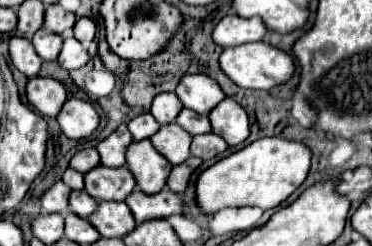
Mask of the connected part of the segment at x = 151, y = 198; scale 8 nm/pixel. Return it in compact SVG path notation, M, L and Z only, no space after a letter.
M163 187L157 195L133 191L129 199L125 199L125 203L137 223L143 223L145 219L163 219L173 213L183 213L183 203L179 201L179 195L169 191L169 187Z

